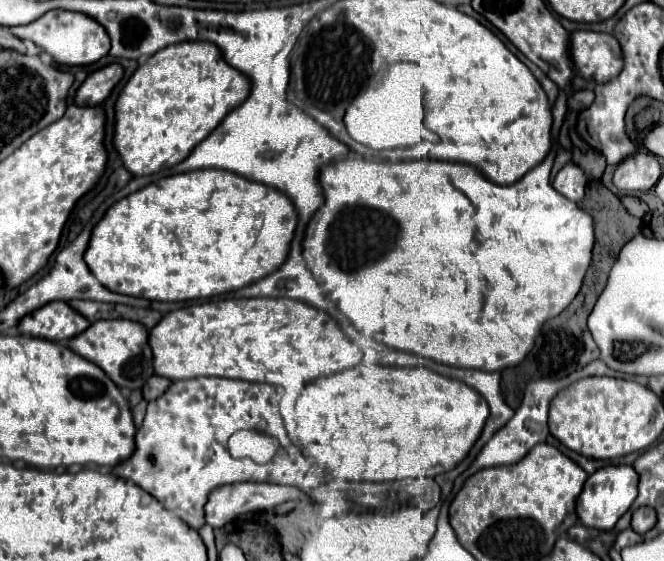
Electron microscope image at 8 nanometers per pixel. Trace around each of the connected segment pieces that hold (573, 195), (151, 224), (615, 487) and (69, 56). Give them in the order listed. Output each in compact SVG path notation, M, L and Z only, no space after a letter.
M568 163L568 165L564 165L564 167L560 169L560 173L556 175L556 179L554 179L552 185L554 185L554 189L556 189L560 195L564 195L564 197L568 197L570 201L578 203L578 201L582 201L582 197L584 197L586 179L584 179L582 169L578 169L578 165Z
M204 169L164 177L116 201L96 223L84 261L110 291L150 301L190 301L236 291L278 269L288 255L298 215L280 191L230 171Z
M608 465L598 469L596 473L592 473L586 483L584 483L584 491L580 493L578 501L576 501L576 515L578 521L588 527L588 529L596 529L596 531L610 531L616 521L630 509L630 505L634 503L638 491L638 475L632 467L628 465Z
M56 9L56 11L44 13L40 19L24 27L12 27L12 33L20 39L28 39L36 43L42 51L52 55L54 61L60 65L72 65L72 67L90 65L108 53L108 35L104 33L104 29L100 29L100 25L96 25L96 21L92 21L90 17L84 17L82 13Z

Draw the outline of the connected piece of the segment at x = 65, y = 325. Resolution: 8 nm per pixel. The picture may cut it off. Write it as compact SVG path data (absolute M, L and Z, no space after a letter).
M52 301L28 317L22 317L18 323L18 333L48 341L64 341L80 335L88 329L88 325L90 321L80 317L80 313L76 313L68 303Z

